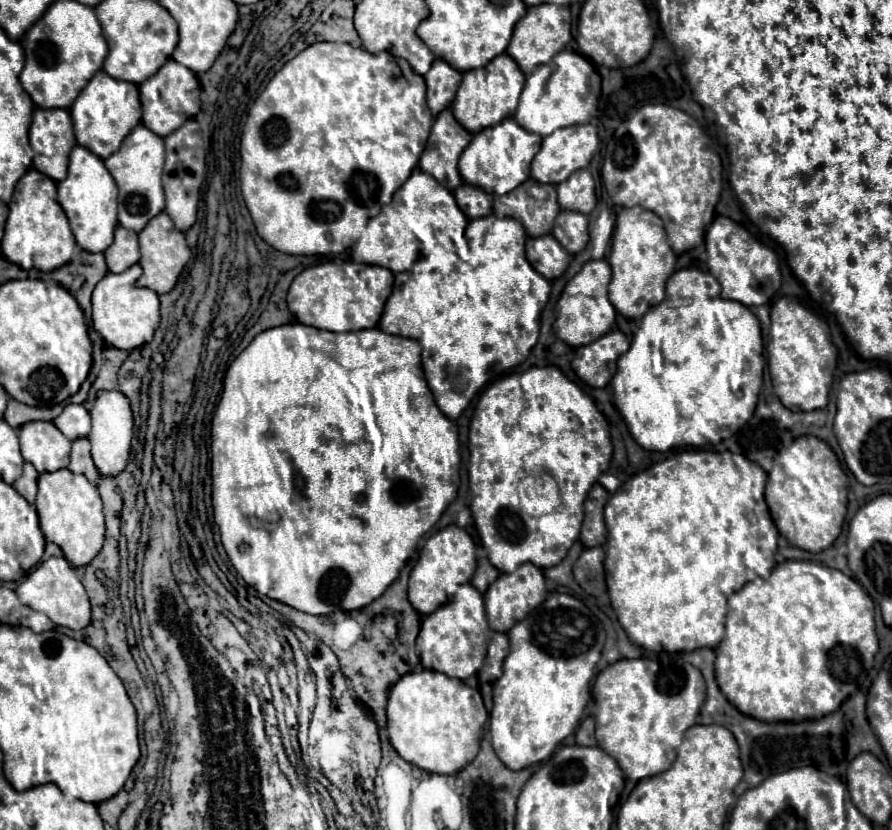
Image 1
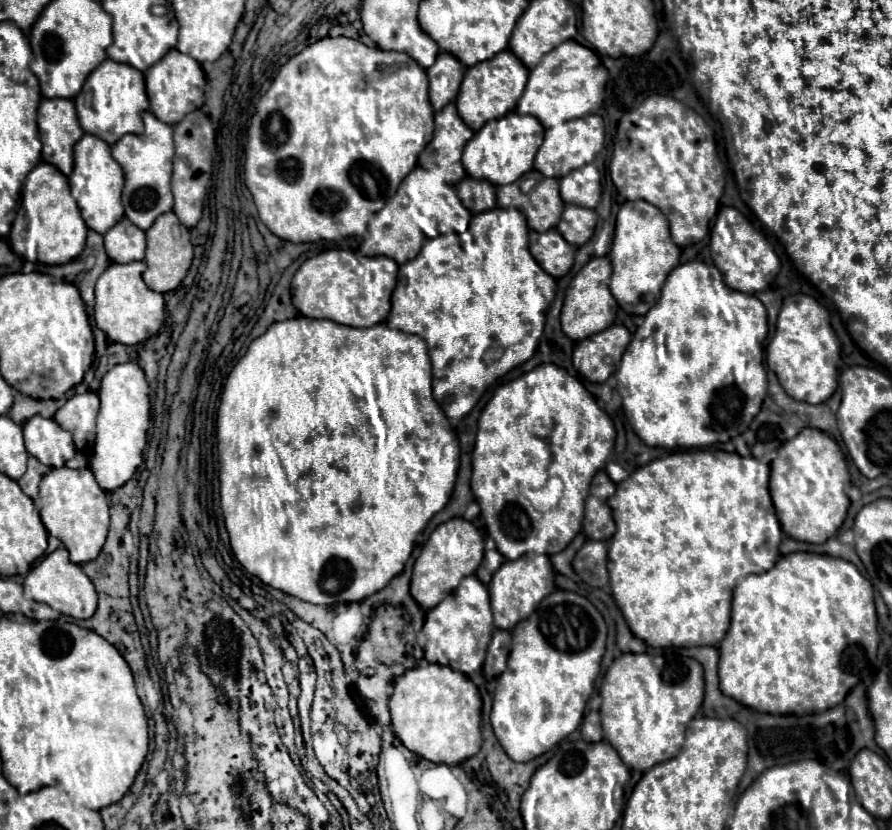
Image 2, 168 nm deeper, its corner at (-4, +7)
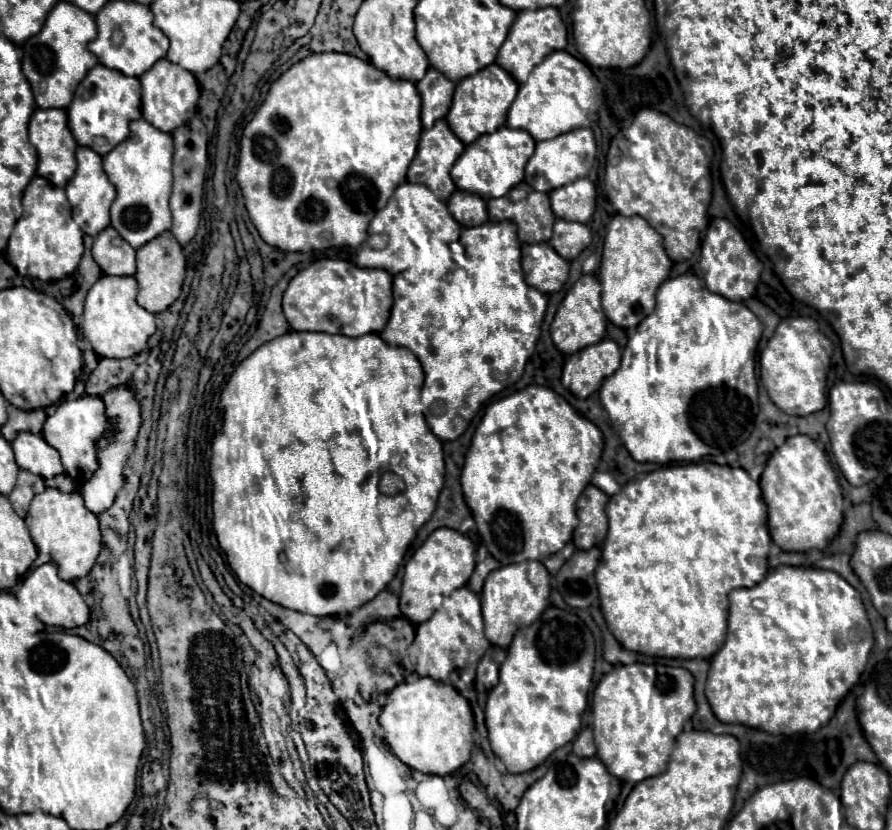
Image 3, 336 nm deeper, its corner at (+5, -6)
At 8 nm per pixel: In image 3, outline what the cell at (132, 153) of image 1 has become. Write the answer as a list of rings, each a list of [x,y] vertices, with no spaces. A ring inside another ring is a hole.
[[[139,118],[131,124],[131,134],[107,156],[103,156],[103,168],[111,184],[117,188],[117,198],[111,206],[111,226],[133,246],[141,248],[145,242],[153,240],[157,234],[171,228],[169,194],[171,194],[171,160],[173,160],[173,140],[153,128],[147,120]]]

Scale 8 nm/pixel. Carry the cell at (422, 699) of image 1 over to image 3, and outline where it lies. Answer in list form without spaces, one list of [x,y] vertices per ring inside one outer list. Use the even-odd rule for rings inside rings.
[[[409,674],[387,694],[387,704],[383,706],[379,724],[391,752],[403,764],[423,774],[451,774],[471,756],[475,730],[473,712],[469,702],[451,684]]]

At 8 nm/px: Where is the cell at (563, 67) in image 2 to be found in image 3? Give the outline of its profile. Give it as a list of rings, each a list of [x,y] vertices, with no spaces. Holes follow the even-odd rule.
[[[557,50],[537,64],[529,80],[519,86],[517,98],[513,100],[507,114],[507,124],[511,128],[527,130],[537,142],[549,140],[569,130],[589,126],[589,114],[597,112],[601,94],[603,86],[589,66],[565,50]]]

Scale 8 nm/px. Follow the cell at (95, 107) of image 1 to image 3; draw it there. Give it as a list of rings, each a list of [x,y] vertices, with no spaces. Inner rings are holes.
[[[97,64],[77,86],[73,102],[67,108],[69,130],[79,146],[87,146],[97,154],[111,152],[129,136],[129,124],[141,118],[141,86],[139,78],[129,78],[117,70]]]

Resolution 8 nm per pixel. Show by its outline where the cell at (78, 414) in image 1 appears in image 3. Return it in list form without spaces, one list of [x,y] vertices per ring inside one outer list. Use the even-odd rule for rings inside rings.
[[[81,396],[73,402],[63,402],[53,416],[47,418],[41,436],[61,454],[61,462],[65,474],[75,480],[77,486],[87,482],[97,468],[97,450],[95,440],[105,434],[107,418],[105,418],[105,404],[99,396]]]

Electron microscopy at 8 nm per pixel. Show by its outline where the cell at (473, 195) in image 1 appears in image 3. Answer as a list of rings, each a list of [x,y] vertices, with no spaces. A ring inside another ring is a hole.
[[[455,190],[453,196],[447,200],[447,206],[461,226],[479,226],[487,222],[487,204],[477,194]]]

